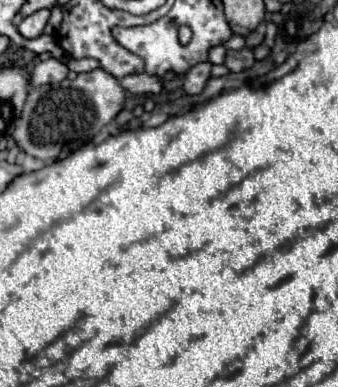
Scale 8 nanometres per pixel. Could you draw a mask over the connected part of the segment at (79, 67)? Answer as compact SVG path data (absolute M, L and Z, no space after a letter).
M71 58L71 60L67 62L67 66L69 66L71 70L75 70L75 72L91 72L91 70L99 68L99 62L97 62L97 60L91 60L91 58L83 58L83 60Z

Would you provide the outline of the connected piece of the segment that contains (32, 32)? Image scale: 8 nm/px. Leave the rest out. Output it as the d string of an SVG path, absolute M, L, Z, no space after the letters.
M43 8L31 16L25 16L23 22L17 26L17 30L23 38L37 38L43 32L47 20L49 20L49 10Z

